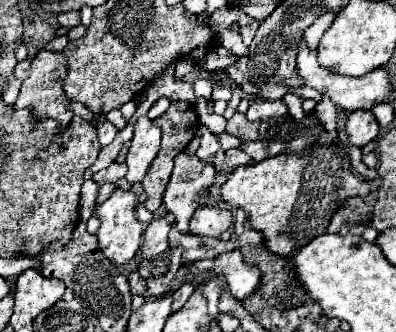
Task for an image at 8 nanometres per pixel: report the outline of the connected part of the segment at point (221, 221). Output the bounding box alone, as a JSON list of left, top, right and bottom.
[189,207,233,237]

